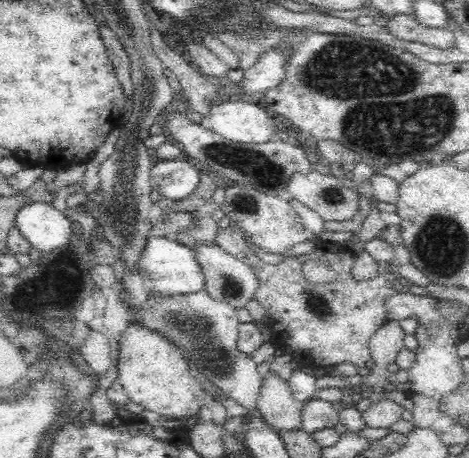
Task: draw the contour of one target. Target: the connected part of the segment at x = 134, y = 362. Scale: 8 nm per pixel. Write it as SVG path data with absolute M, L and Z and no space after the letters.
M131 320L118 339L117 377L130 402L169 419L196 416L208 398L200 381L191 373L184 354L161 333Z

